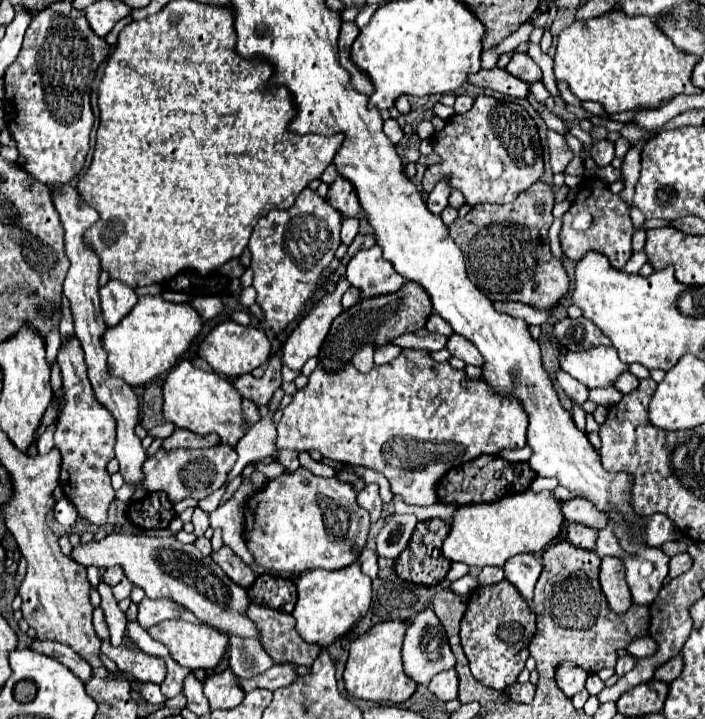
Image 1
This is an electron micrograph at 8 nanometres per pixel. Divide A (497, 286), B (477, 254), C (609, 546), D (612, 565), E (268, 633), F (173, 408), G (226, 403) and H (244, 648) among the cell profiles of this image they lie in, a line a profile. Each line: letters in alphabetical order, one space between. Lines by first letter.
A B
C
D
E
F G
H

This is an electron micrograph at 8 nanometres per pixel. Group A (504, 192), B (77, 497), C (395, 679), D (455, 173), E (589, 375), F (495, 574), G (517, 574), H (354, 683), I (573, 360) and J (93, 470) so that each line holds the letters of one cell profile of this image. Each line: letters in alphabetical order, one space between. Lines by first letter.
A D
B J
C H
E I
F
G

